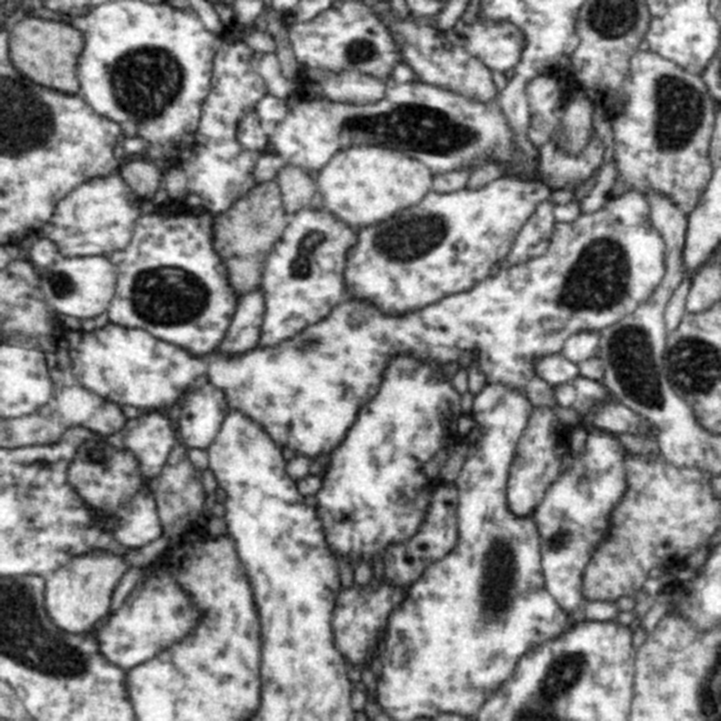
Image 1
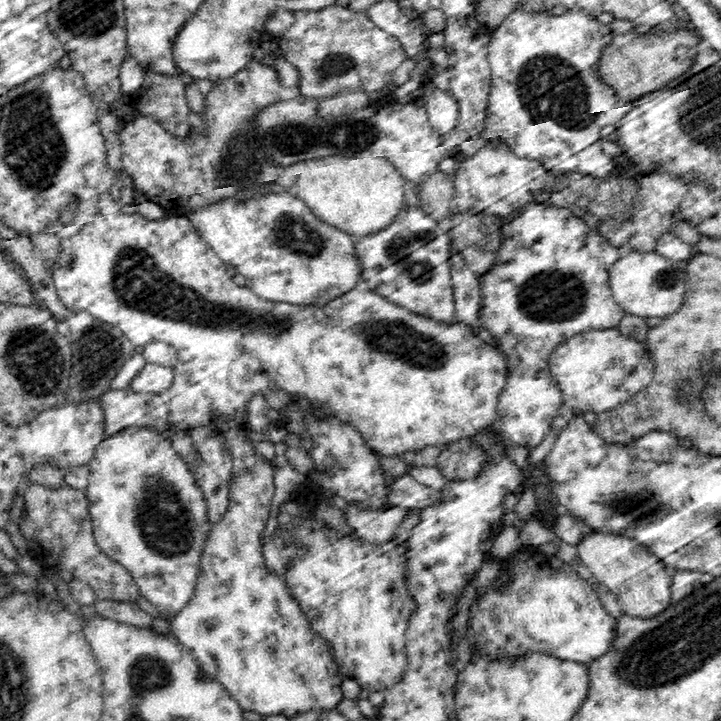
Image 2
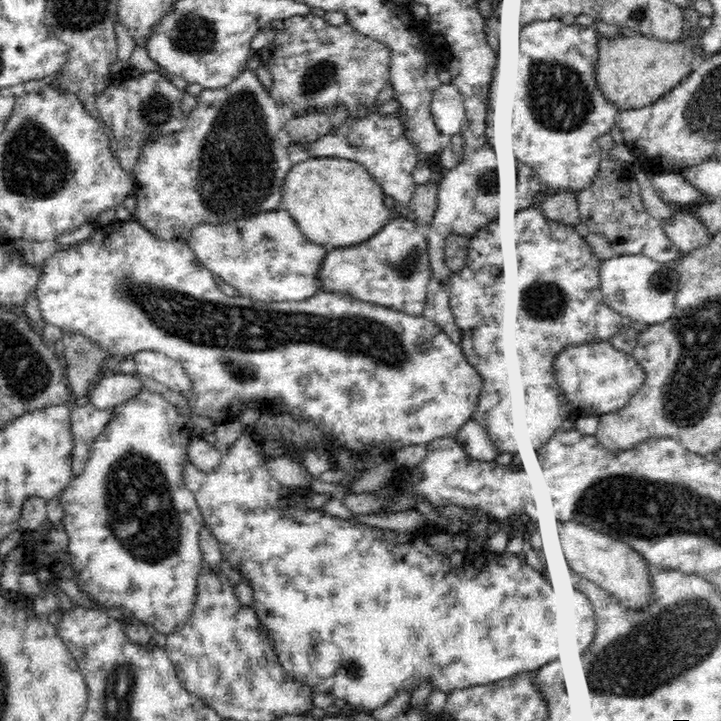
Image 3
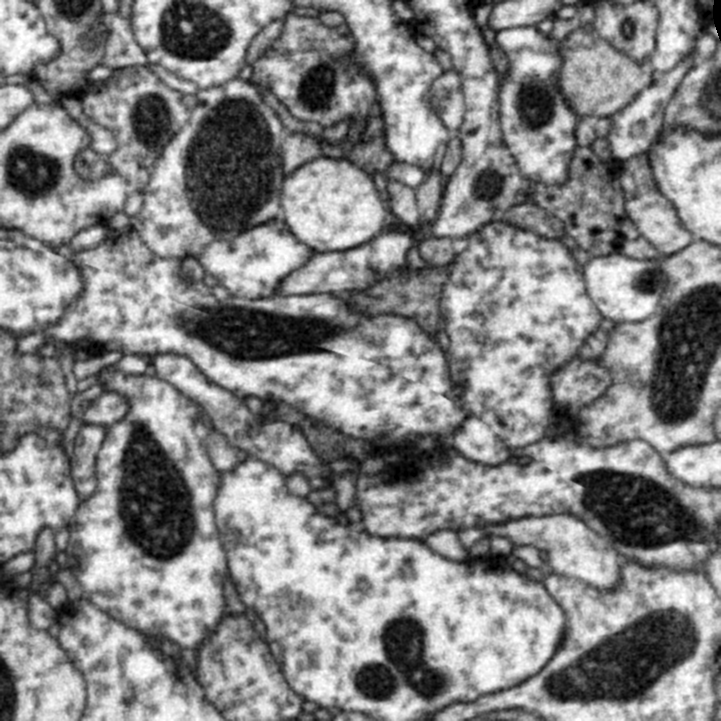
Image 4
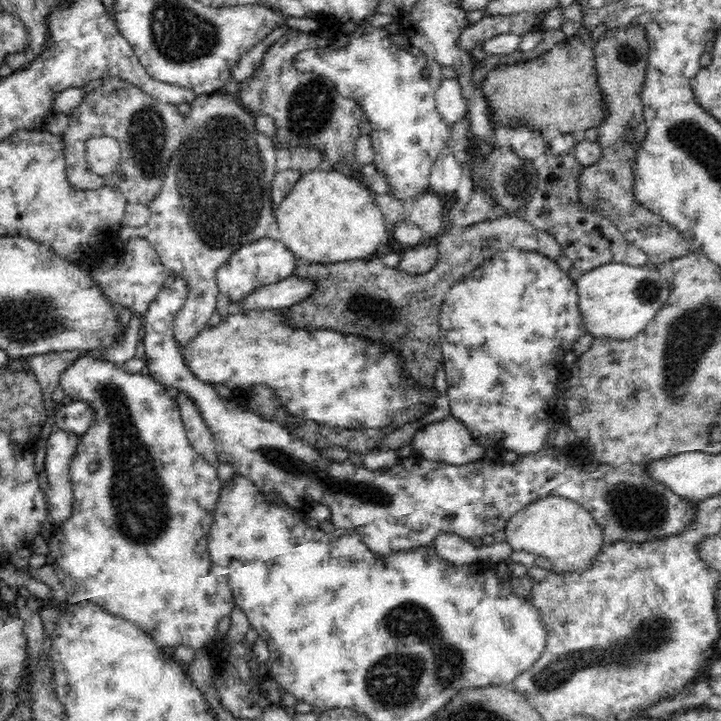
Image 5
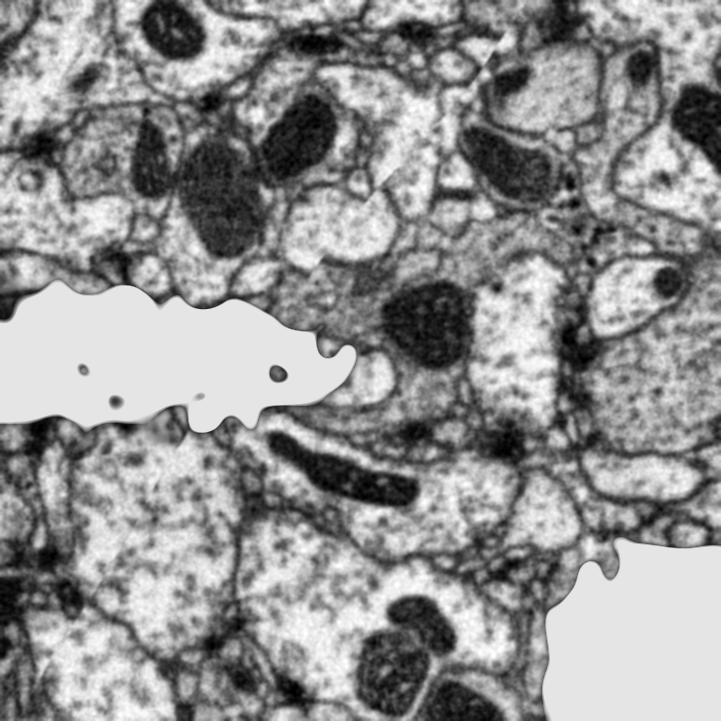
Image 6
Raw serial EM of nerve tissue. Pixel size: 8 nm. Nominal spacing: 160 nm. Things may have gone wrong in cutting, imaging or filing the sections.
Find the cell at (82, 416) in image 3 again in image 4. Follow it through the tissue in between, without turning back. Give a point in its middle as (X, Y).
(90, 437)

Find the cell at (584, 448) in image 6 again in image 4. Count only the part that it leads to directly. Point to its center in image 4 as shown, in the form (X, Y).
(718, 465)

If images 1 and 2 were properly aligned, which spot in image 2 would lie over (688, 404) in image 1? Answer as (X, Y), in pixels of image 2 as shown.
(41, 402)

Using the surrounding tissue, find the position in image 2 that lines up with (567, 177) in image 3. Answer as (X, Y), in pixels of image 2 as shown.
(570, 176)

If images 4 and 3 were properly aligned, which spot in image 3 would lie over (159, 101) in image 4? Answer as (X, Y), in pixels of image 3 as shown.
(158, 105)

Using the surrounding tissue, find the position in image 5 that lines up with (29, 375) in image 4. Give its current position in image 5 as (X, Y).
(11, 374)

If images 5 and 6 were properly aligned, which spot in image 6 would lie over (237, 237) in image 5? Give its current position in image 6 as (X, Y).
(241, 243)

